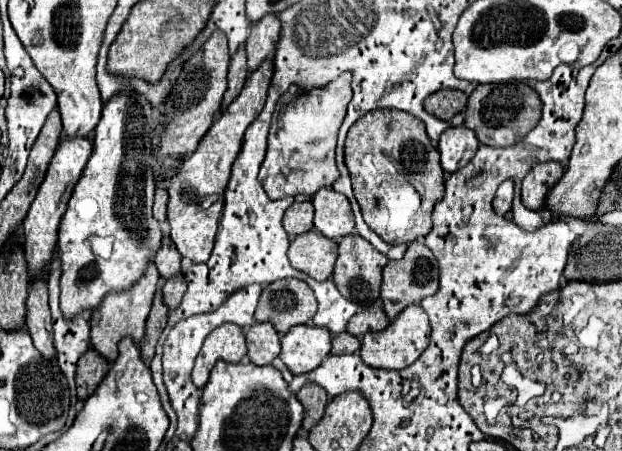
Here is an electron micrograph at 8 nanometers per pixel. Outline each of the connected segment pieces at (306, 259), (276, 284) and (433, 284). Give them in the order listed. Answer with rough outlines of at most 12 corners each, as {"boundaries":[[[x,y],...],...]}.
{"boundaries":[[[311,229],[289,247],[295,269],[317,281],[333,275],[337,243]],[[301,279],[269,283],[255,319],[279,333],[309,323],[317,311]],[[419,241],[383,269],[381,299],[393,321],[439,289],[435,255]]]}

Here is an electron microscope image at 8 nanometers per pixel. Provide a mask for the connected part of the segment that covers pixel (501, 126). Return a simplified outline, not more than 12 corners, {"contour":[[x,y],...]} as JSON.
{"contour":[[521,81],[477,85],[465,127],[509,147],[541,119],[541,97]]}

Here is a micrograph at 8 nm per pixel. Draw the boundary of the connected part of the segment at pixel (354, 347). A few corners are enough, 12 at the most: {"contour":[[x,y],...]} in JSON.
{"contour":[[345,331],[333,337],[333,355],[359,351],[361,341]]}

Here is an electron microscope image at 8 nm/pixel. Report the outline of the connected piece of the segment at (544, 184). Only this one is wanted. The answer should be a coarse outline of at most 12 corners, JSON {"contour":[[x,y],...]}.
{"contour":[[561,163],[535,165],[521,185],[523,205],[539,211],[563,177]]}

